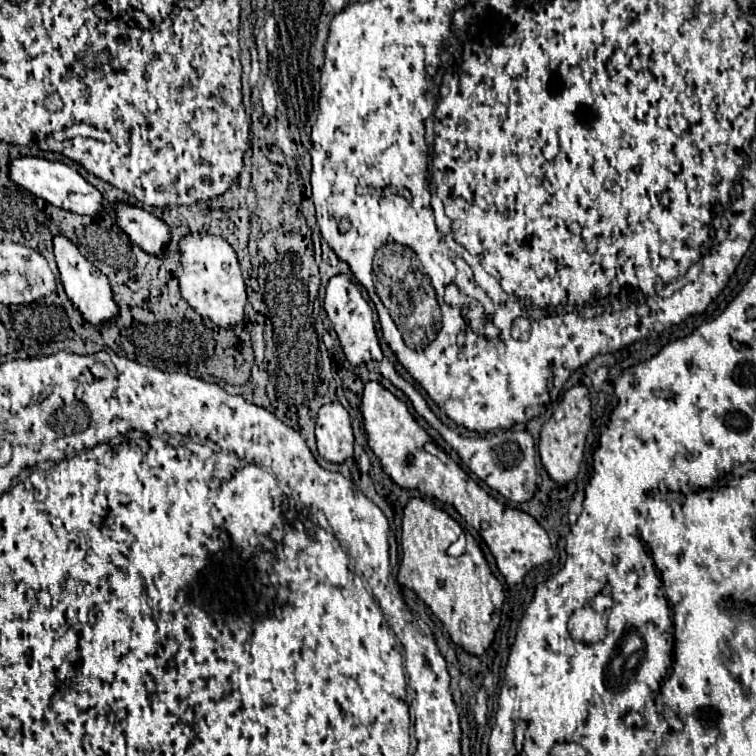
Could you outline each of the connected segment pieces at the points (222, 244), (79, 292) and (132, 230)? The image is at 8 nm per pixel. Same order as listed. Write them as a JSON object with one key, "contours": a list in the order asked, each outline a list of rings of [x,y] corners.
{"contours":[[[[190,232],[180,238],[178,246],[182,258],[176,276],[180,280],[182,298],[200,316],[208,316],[222,328],[232,328],[242,322],[246,306],[246,286],[234,248],[222,236],[214,236],[208,232]]],[[[56,234],[54,236],[54,256],[56,256],[56,264],[60,270],[60,280],[64,284],[64,290],[68,294],[68,298],[72,300],[72,304],[80,310],[80,314],[90,322],[90,324],[102,324],[112,320],[118,314],[118,306],[112,300],[112,290],[108,284],[108,278],[94,266],[90,264],[80,250],[66,240],[66,236]]],[[[128,202],[114,204],[114,222],[138,244],[144,252],[162,256],[162,248],[170,240],[170,228],[154,214]]]]}

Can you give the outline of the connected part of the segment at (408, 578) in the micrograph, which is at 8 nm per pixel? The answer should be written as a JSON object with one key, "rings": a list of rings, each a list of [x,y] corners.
{"rings":[[[412,498],[406,504],[402,518],[402,562],[398,582],[414,590],[426,602],[448,630],[452,642],[478,656],[494,640],[500,624],[504,590],[482,552],[474,550],[464,558],[452,558],[446,554],[446,548],[458,540],[460,532],[460,524],[442,508],[428,500]]]}

